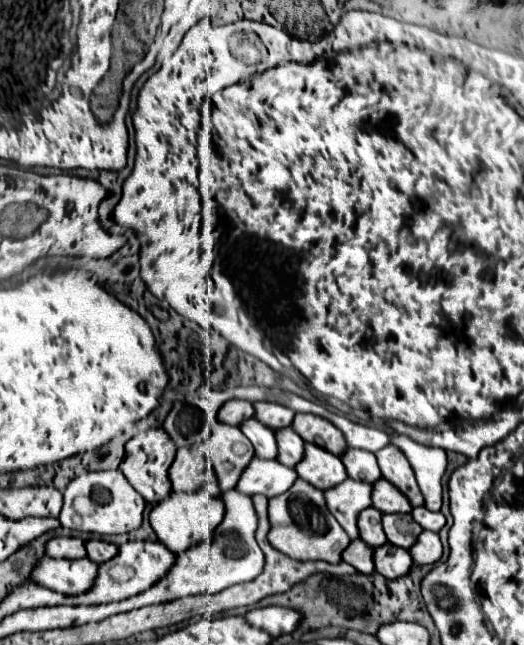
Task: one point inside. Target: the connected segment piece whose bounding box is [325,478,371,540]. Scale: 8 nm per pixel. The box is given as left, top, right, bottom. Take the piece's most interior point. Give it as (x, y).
(346, 500)

